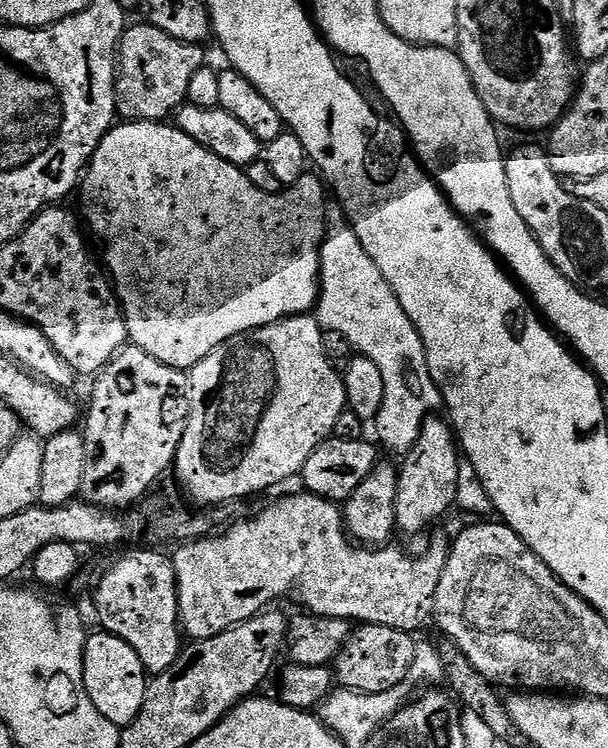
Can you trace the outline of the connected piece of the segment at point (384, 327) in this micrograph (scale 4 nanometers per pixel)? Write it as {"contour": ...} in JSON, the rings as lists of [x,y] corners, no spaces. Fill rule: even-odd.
{"contour":[[[332,210],[328,213],[329,225],[324,234],[324,245],[320,248],[320,299],[316,302],[314,315],[321,328],[342,334],[342,338],[350,342],[353,350],[370,358],[374,366],[382,370],[382,382],[386,382],[386,398],[382,398],[382,410],[378,410],[374,421],[375,439],[381,445],[384,443],[392,452],[406,454],[414,446],[416,435],[422,430],[424,421],[437,411],[436,407],[441,407],[442,397],[428,369],[426,350],[414,322],[410,322],[406,310],[402,310],[402,302],[398,302],[390,282],[386,282],[382,270],[378,270],[378,262],[374,262],[370,254],[366,254],[362,242],[358,242],[358,234],[354,234],[352,225],[345,220],[343,211]]]}

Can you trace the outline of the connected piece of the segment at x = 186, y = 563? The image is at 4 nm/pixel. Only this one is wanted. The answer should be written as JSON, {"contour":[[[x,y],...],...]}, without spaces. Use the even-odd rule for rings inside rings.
{"contour":[[[299,490],[293,496],[284,496],[281,500],[276,500],[273,504],[268,504],[253,520],[240,520],[237,524],[232,524],[224,533],[203,536],[200,540],[190,540],[179,545],[176,553],[171,553],[170,559],[176,571],[176,593],[178,594],[178,606],[180,607],[180,627],[183,635],[189,641],[205,640],[214,638],[222,634],[222,630],[232,628],[236,624],[246,622],[251,616],[256,616],[265,611],[275,600],[280,600],[283,596],[288,596],[291,592],[296,592],[296,600],[300,604],[305,604],[307,611],[313,616],[329,616],[339,620],[349,622],[359,622],[360,624],[377,624],[378,626],[390,626],[394,630],[402,630],[413,634],[424,624],[424,619],[433,615],[436,606],[436,591],[438,582],[442,582],[442,570],[446,570],[448,561],[448,550],[450,547],[449,537],[436,536],[428,544],[428,549],[421,556],[411,556],[408,552],[403,552],[400,548],[393,546],[361,546],[353,541],[351,535],[346,531],[344,513],[339,503],[325,498],[325,496],[315,496],[307,490]]]}

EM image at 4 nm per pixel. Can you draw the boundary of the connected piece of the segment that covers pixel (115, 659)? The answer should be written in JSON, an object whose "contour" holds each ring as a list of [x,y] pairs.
{"contour":[[[96,630],[93,636],[91,633],[85,639],[84,685],[86,694],[90,694],[90,702],[94,702],[94,706],[98,706],[98,714],[102,714],[102,718],[114,722],[117,728],[122,730],[127,724],[134,722],[134,718],[138,718],[138,710],[142,710],[142,702],[146,698],[149,679],[149,673],[145,672],[138,654],[134,654],[134,650],[130,650],[130,646],[126,646],[126,642],[122,642],[122,638],[103,630]]]}

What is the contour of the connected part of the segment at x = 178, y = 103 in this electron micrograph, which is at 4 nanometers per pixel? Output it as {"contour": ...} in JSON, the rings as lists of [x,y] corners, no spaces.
{"contour":[[[141,22],[125,27],[120,39],[116,74],[116,110],[125,121],[167,121],[183,108],[190,90],[190,78],[205,67],[203,47],[170,38],[166,30]]]}

